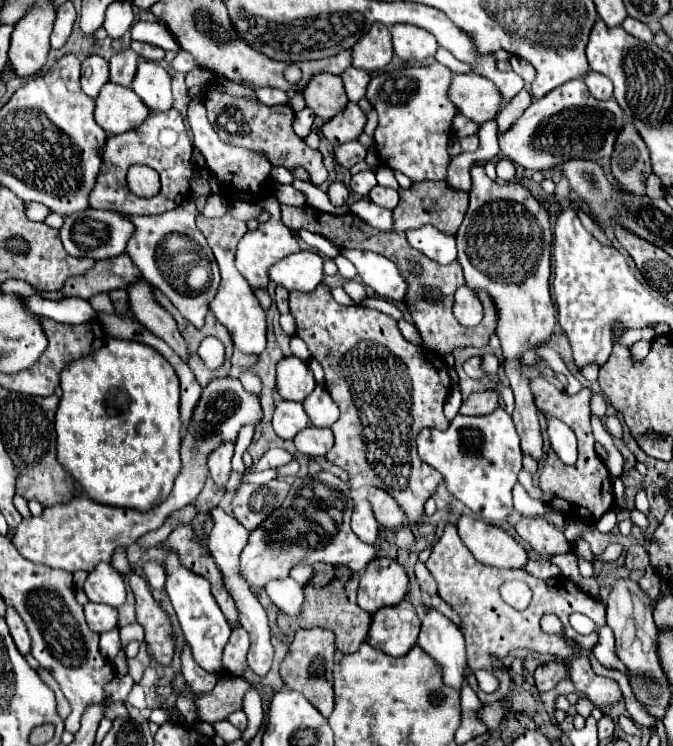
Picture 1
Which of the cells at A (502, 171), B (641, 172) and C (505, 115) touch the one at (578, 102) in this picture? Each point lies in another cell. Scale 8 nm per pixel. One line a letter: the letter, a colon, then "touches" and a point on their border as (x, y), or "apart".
A: touches (510, 160)
B: touches (615, 139)
C: touches (517, 118)

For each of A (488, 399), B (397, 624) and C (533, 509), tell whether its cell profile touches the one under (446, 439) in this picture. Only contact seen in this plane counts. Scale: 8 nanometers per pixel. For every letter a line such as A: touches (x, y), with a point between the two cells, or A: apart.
A: touches (478, 415)
B: apart
C: touches (512, 494)

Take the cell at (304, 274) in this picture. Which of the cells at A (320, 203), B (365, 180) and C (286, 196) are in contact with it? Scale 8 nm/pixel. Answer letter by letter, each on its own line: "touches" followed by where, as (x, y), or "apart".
A: apart
B: apart
C: apart

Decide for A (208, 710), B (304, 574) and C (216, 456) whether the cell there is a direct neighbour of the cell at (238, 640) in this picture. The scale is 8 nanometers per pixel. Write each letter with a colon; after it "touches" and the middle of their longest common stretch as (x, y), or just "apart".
A: touches (234, 674)
B: apart
C: apart

